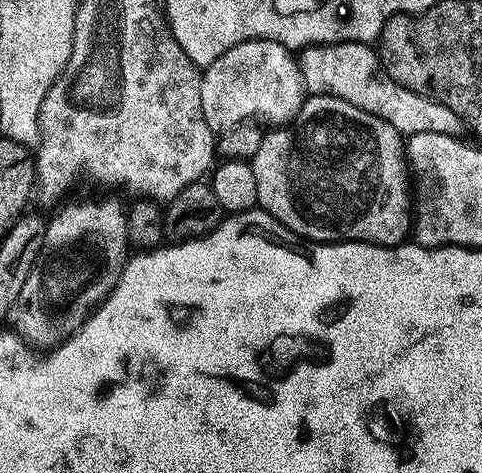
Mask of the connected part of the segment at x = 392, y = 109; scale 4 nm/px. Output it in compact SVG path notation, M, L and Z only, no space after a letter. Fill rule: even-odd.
M312 44L310 48L300 49L299 63L301 81L309 96L334 96L343 102L351 102L351 106L359 106L359 110L390 124L396 132L401 133L402 137L408 138L428 132L460 137L466 131L465 123L459 118L459 114L455 114L455 110L447 110L447 106L426 96L415 94L407 90L407 86L399 86L395 78L386 74L380 55L368 44Z

